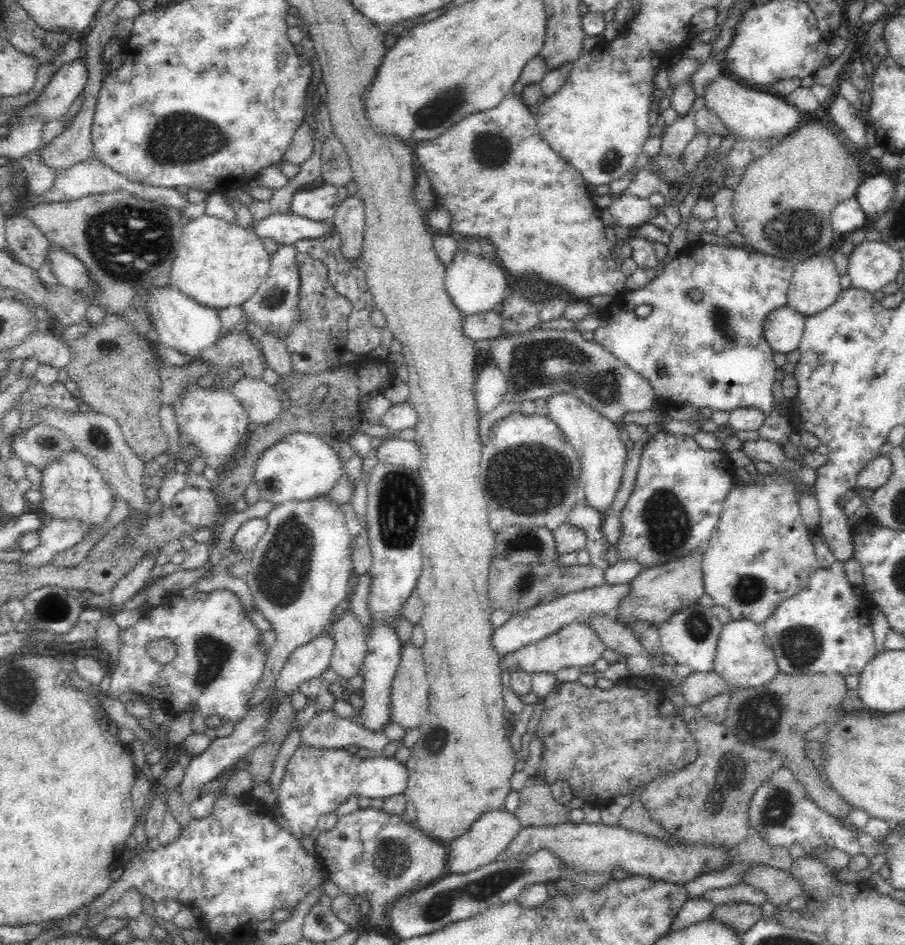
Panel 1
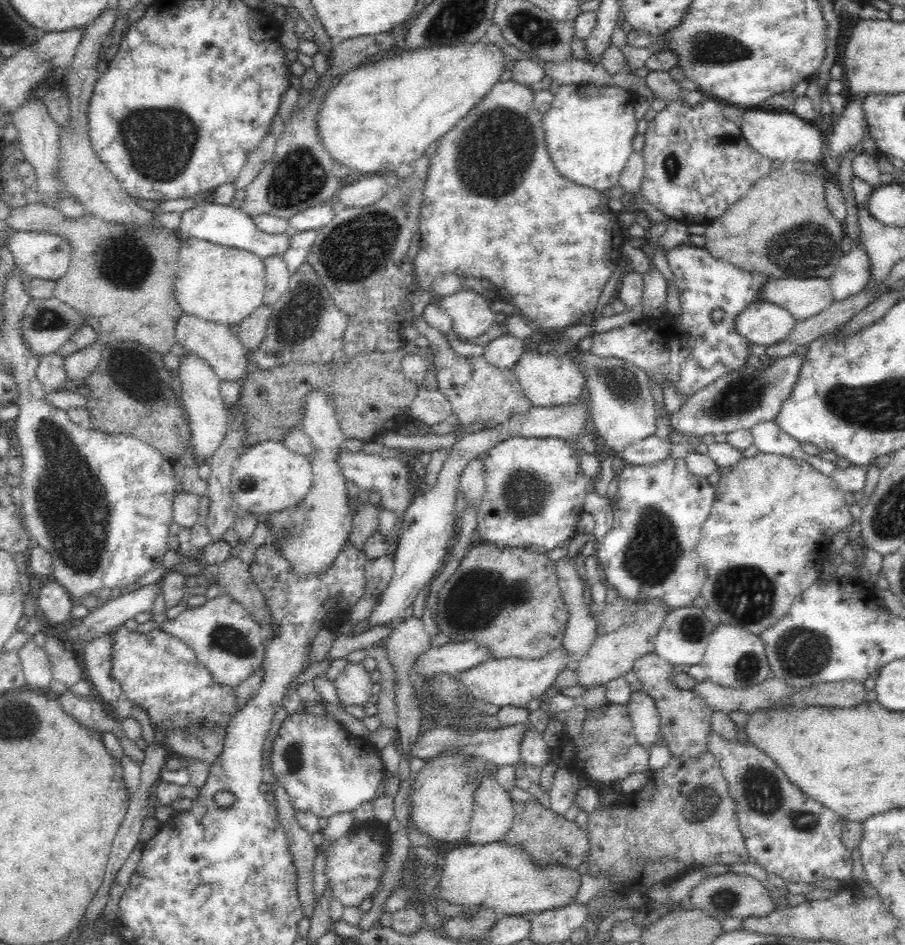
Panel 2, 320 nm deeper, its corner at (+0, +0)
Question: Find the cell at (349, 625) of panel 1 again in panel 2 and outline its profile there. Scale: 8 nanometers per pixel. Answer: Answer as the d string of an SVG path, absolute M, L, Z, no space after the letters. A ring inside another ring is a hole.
M363 663L350 664L333 682L338 698L346 706L364 706L372 693L371 674L366 672Z

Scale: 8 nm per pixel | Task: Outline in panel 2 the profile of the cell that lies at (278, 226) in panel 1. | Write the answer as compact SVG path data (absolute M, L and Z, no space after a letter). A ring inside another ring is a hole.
M214 201L195 204L192 208L181 212L180 215L182 220L176 231L180 240L185 241L189 238L202 239L222 247L234 247L252 252L261 259L266 258L266 256L283 255L286 248L288 248L290 235L292 235L292 231L279 235L264 233L264 231L256 228L253 218L248 217L240 208L234 208L229 205L224 206Z

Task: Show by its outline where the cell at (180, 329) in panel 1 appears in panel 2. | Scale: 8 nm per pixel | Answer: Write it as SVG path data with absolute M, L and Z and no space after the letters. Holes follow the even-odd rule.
M188 352L179 363L176 376L181 380L180 402L184 408L188 430L191 432L190 450L193 450L199 464L209 464L218 452L222 440L226 438L229 422L233 418L234 411L229 410L224 404L219 384L221 378L212 370L204 359Z

